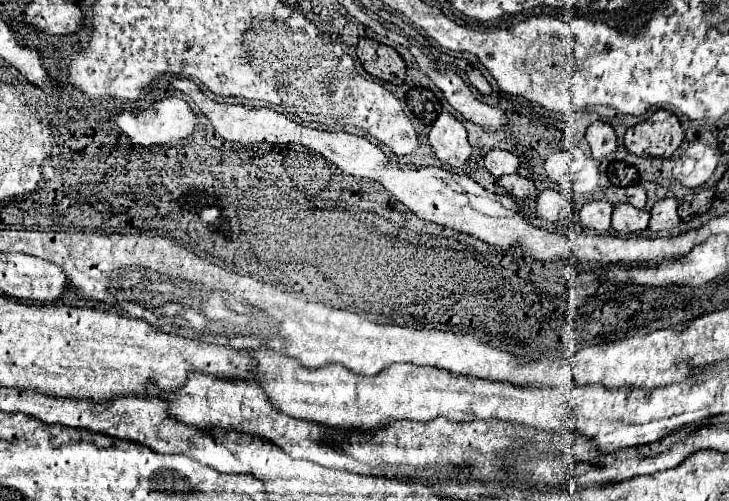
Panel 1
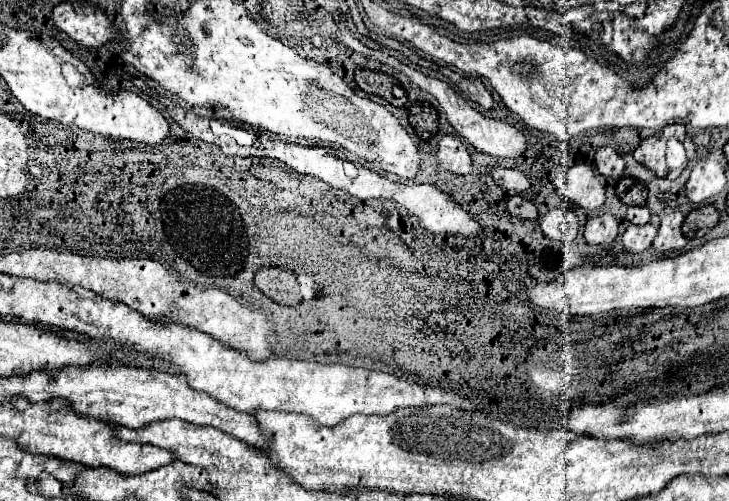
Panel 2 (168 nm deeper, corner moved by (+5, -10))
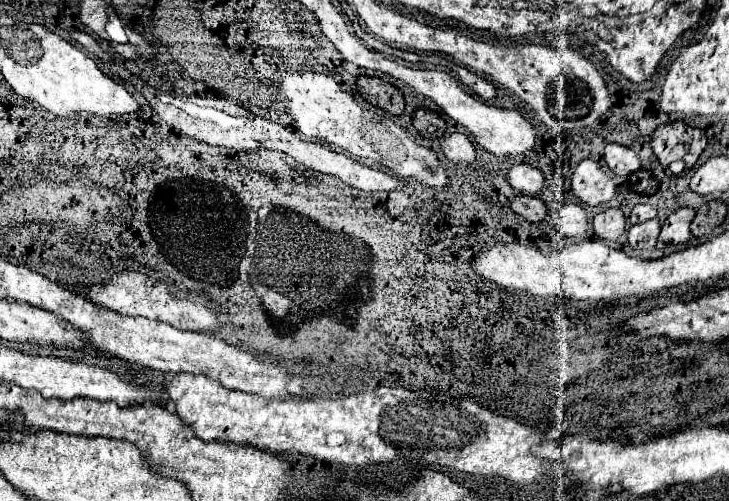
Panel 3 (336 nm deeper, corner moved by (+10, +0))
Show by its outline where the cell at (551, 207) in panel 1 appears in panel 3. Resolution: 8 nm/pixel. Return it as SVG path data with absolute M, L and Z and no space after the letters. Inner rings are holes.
M567 203L557 211L549 211L547 221L553 227L557 227L565 237L583 237L589 227L585 209L581 205L573 205L573 203Z

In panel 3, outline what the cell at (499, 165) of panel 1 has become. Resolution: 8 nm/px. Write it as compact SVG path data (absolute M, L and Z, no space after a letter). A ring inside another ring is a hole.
M513 165L507 171L507 181L523 195L535 195L543 187L543 175L531 165Z

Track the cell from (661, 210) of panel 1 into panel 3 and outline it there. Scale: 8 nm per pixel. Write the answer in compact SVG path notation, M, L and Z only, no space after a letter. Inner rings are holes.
M681 207L681 209L673 211L663 221L661 233L657 237L657 247L663 249L667 245L681 245L681 243L685 243L691 237L689 223L693 221L693 217L695 217L695 209L689 209L689 207Z

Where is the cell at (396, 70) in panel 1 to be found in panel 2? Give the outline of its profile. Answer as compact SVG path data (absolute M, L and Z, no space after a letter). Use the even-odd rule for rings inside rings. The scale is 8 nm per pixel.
M356 69L354 81L364 93L380 95L382 99L386 99L390 105L394 105L398 109L406 107L406 103L408 103L408 97L406 97L406 91L402 89L402 85L394 77L390 77L386 73Z

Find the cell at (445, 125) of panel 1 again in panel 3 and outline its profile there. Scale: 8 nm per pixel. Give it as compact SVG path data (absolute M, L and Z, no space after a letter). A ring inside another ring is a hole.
M451 133L445 141L441 141L441 151L455 165L467 165L475 159L475 147L463 133Z

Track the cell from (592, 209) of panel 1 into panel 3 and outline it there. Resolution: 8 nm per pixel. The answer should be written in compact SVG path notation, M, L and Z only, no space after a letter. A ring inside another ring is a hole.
M617 207L603 209L593 217L593 231L601 239L617 239L625 231L625 215Z

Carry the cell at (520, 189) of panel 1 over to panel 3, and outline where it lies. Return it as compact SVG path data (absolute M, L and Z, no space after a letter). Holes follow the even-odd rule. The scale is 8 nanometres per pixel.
M517 195L517 197L513 197L511 209L513 209L517 215L525 217L527 221L531 221L531 223L539 223L539 221L543 221L545 215L547 215L545 203L543 203L541 199L529 197L529 195Z

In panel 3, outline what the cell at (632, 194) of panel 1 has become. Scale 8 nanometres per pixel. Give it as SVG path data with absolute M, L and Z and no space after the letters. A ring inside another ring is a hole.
M639 203L639 205L635 205L635 207L631 209L629 223L635 225L635 223L641 223L641 221L647 221L647 219L653 219L653 217L657 217L657 211L655 211L651 205Z

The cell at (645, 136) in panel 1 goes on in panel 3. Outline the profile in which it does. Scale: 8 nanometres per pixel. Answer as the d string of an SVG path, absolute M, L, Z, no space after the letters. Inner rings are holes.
M673 121L657 127L649 145L661 167L667 167L671 161L683 161L685 169L691 169L705 149L707 139L701 129L689 127L683 121Z

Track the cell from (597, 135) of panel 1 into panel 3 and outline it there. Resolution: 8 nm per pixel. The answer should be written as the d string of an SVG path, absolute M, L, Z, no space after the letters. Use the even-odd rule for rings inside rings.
M617 143L605 145L603 161L615 175L629 175L641 167L641 161L637 159L635 151L631 151L629 147L617 145Z

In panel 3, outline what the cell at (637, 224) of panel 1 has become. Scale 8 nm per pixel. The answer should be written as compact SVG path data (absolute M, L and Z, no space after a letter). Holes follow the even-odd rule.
M649 219L645 223L637 223L627 231L629 245L639 247L639 249L649 249L655 245L659 231L661 231L659 219Z

